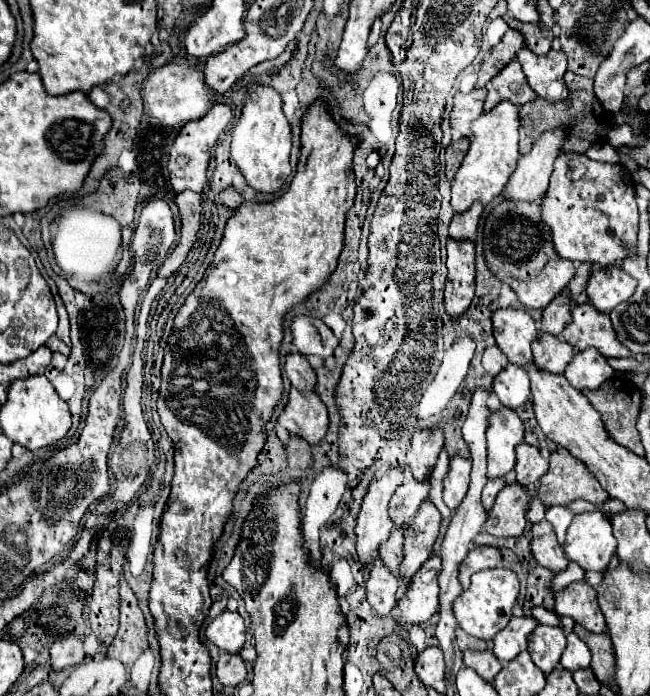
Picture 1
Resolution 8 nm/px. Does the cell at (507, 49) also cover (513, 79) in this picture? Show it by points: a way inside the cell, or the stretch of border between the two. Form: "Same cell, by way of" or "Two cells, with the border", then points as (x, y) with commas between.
Two cells, with the border (486, 88), (487, 83), (502, 68), (505, 68), (513, 59), (517, 58)

